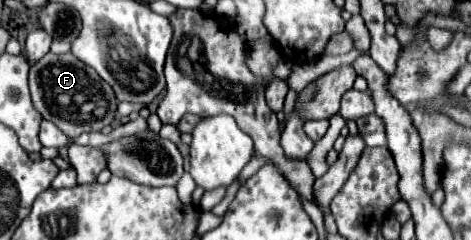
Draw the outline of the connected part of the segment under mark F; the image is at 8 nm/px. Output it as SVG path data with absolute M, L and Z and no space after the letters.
M47 53L41 61L33 63L29 71L29 87L33 105L41 117L53 121L71 141L85 131L101 131L117 117L117 99L109 83L71 53Z

